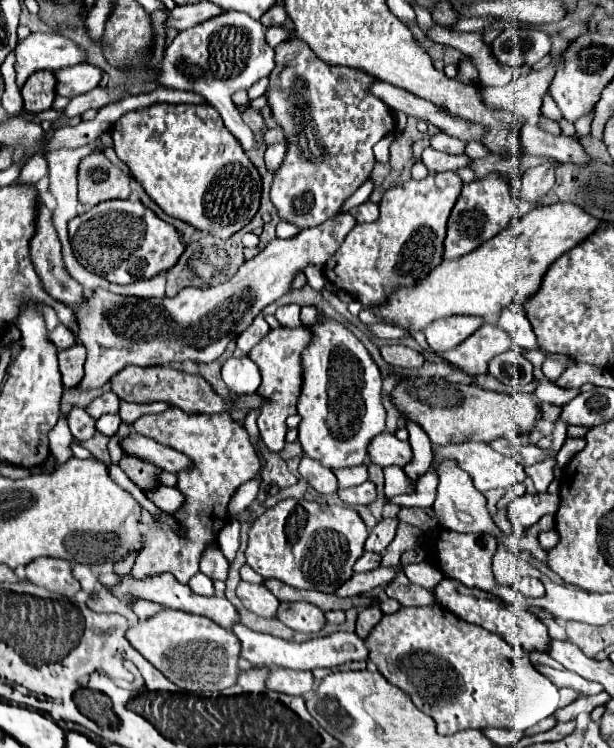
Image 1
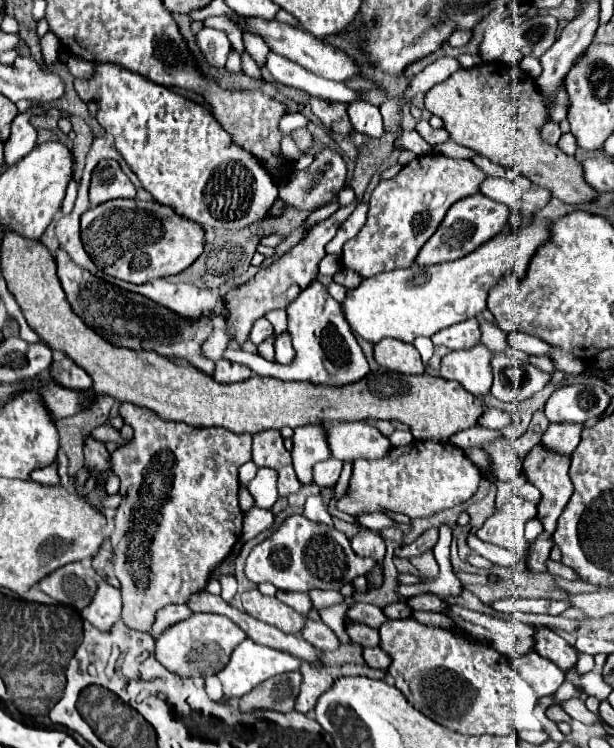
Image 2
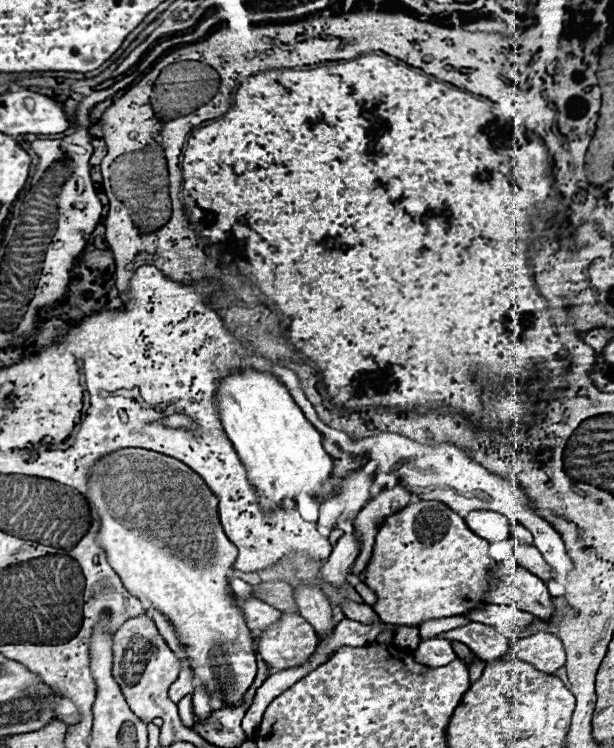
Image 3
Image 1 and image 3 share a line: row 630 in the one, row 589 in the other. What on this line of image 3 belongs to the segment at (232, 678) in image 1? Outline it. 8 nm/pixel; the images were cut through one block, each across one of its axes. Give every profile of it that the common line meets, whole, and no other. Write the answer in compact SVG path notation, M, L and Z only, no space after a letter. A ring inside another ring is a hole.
M124 448L108 454L102 464L94 464L86 500L100 514L102 530L96 540L106 550L108 562L130 594L150 602L152 608L168 618L184 646L180 660L192 668L194 682L202 684L210 696L218 690L224 704L244 704L244 694L256 676L256 654L252 648L254 638L250 636L242 610L234 604L228 584L228 572L234 568L238 550L226 538L220 524L218 496L184 462L142 448Z

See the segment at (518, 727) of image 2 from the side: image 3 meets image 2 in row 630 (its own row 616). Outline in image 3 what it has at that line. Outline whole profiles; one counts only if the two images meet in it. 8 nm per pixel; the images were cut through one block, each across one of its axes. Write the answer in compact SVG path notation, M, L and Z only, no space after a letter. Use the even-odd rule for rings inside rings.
M434 500L412 502L410 506L402 508L394 516L388 516L384 526L380 528L380 532L376 536L374 554L372 554L372 558L366 566L366 580L364 580L378 596L376 604L372 606L374 612L388 626L386 630L382 630L378 634L376 642L378 644L390 644L398 626L420 626L428 620L462 616L462 614L486 604L486 592L490 588L490 582L494 580L492 570L494 570L496 564L503 562L505 559L513 558L517 562L516 553L520 551L517 542L519 541L511 535L506 540L498 540L498 542L488 542L488 540L476 536L466 526L466 522L460 514L450 510L446 504L434 502ZM386 558L394 560L394 564L390 568L382 566L382 562Z

